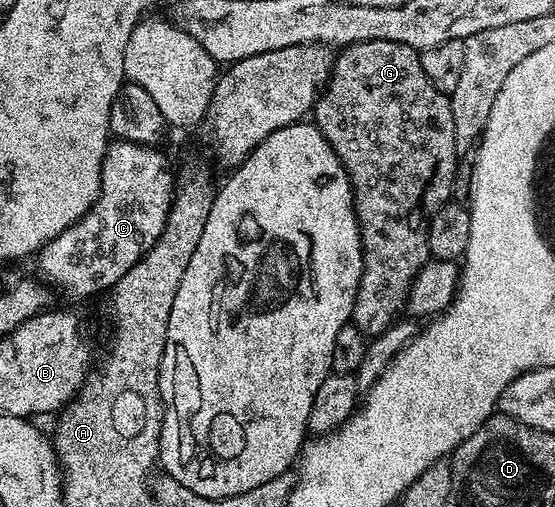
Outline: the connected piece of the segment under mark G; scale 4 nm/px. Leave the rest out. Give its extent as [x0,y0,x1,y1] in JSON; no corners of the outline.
[314,40,454,338]

